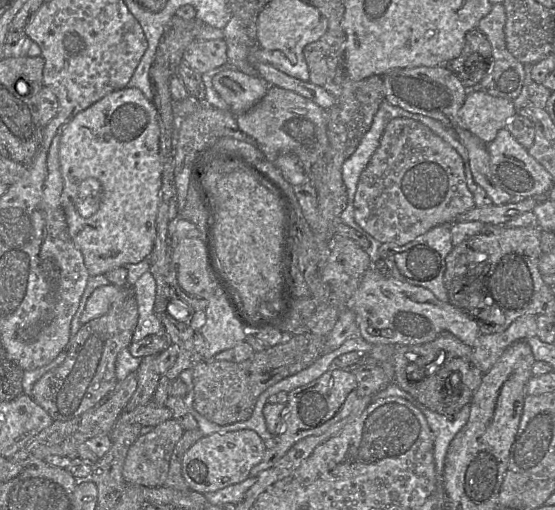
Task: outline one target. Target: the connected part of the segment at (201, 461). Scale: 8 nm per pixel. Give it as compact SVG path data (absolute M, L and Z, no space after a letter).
M252 430L214 433L204 436L188 449L182 460L182 475L191 490L205 494L250 477L250 471L261 462L266 452L265 442Z

